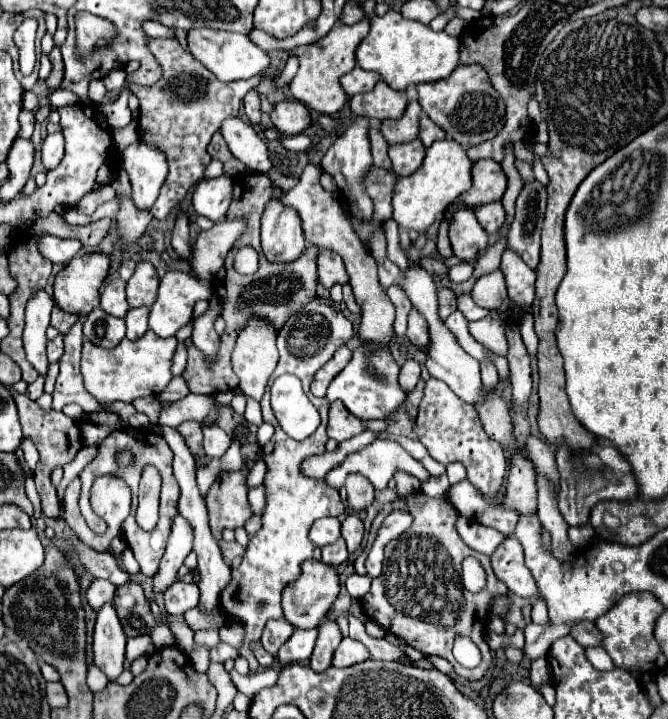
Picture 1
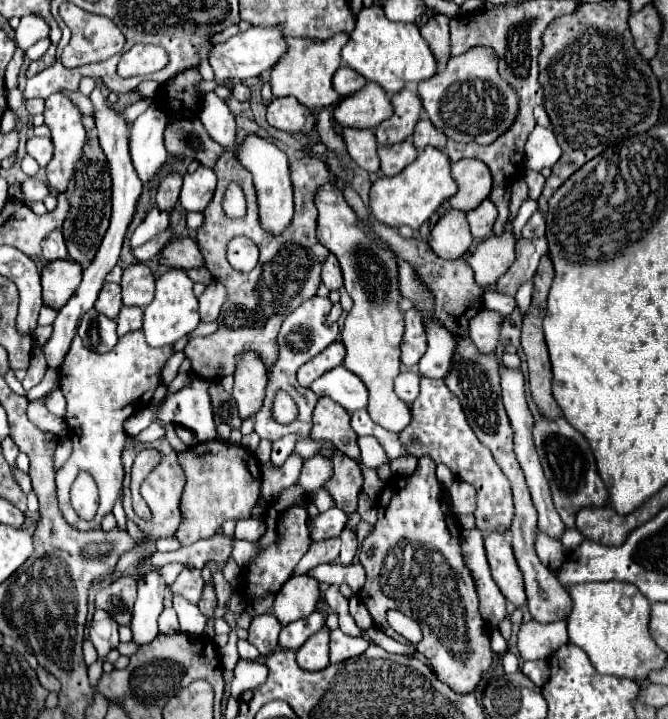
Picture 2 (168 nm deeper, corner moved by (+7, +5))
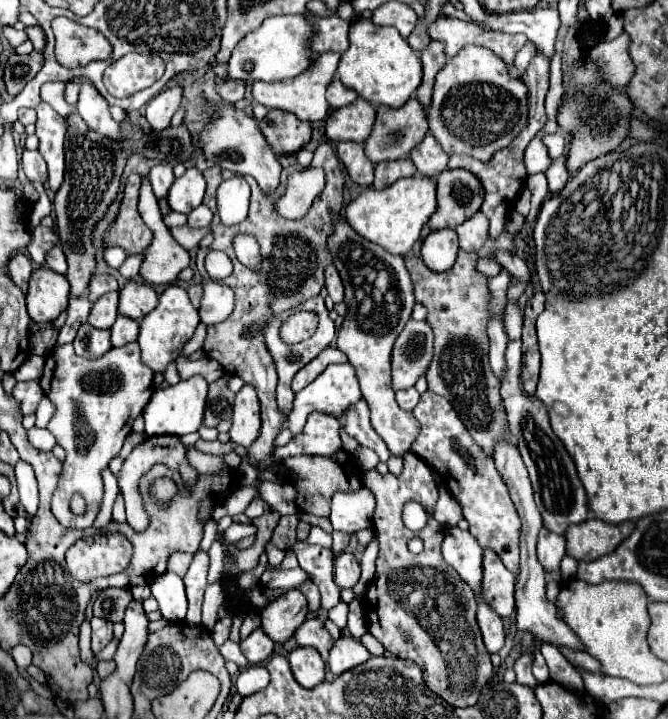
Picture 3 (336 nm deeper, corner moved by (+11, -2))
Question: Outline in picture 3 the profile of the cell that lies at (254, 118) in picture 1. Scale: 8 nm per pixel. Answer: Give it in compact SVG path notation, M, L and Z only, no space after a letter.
M227 79L227 81L217 83L217 93L219 93L219 97L221 97L225 103L235 105L237 101L243 99L245 89L243 89L243 83L241 83L241 81L229 81L229 79Z

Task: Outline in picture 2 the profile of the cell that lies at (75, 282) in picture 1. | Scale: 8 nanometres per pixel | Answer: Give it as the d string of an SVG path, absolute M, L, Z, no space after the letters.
M57 260L45 264L41 270L43 302L53 310L61 310L67 300L73 296L81 282L83 268L71 260Z

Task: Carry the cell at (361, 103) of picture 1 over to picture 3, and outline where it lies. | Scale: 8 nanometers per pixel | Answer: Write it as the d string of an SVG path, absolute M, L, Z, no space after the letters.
M355 99L351 105L335 109L325 121L325 135L329 141L357 141L363 143L375 125L375 107L365 99Z

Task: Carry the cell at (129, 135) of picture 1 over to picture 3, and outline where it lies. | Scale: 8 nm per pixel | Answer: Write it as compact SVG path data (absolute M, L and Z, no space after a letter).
M53 81L53 83L45 83L41 87L41 99L45 103L49 103L61 117L69 117L75 113L75 105L69 105L65 101L65 83L63 81Z

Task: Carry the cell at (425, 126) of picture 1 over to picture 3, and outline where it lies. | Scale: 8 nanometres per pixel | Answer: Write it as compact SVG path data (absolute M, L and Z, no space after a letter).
M425 135L425 139L411 151L411 161L417 171L427 177L437 177L447 167L449 155L441 149L433 135Z

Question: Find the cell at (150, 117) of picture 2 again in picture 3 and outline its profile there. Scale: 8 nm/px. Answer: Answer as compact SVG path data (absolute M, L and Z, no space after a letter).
M173 85L173 87L167 87L163 89L157 97L153 97L147 107L145 107L145 117L147 117L147 123L149 123L149 129L153 133L159 133L163 131L165 127L169 127L171 123L171 117L175 115L179 103L181 103L181 85Z

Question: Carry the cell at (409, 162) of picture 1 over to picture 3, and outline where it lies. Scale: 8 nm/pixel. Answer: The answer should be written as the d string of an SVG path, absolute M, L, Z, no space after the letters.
M409 159L383 161L383 163L377 163L377 167L375 167L375 183L373 183L373 187L375 189L385 189L391 183L395 183L397 179L411 177L415 173L417 173L417 169L415 169L413 161L409 161Z

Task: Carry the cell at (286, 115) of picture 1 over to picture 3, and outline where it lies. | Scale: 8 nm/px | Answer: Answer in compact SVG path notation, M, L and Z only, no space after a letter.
M271 109L267 113L267 117L259 123L259 127L275 153L295 153L301 147L305 147L305 143L311 139L311 123L307 123L307 121L303 123L297 117L293 117L293 113L283 111L283 109Z

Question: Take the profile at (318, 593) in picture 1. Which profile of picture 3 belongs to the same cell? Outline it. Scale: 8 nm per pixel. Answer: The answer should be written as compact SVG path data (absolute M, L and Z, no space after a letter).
M291 589L261 609L261 627L277 643L287 641L307 619L307 599L299 589Z

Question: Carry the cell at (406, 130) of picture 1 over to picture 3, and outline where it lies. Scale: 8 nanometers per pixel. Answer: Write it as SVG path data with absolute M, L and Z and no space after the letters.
M409 99L403 107L393 109L387 105L377 107L377 121L371 131L371 135L365 141L365 153L373 163L381 161L395 161L395 159L407 159L411 149L425 137L427 133L427 121L425 121L425 111L423 105L417 99Z

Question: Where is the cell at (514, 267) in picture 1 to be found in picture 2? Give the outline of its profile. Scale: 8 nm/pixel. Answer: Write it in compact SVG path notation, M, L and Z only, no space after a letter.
M531 198L521 206L521 210L519 210L519 214L517 214L515 222L513 222L513 232L515 232L517 238L521 238L521 228L525 226L525 222L533 216L533 212L535 212L537 208L539 208L539 206L537 206L537 200L531 200Z

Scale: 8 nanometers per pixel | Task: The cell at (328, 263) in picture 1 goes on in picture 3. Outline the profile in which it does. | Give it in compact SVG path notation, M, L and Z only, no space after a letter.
M329 265L329 267L325 269L325 287L327 287L329 297L331 297L335 303L343 301L343 285L341 285L339 273L337 273L337 269L335 269L333 265Z

